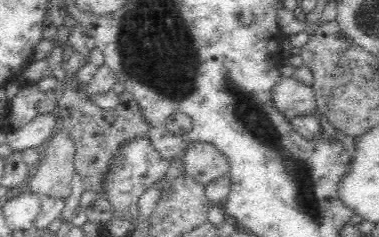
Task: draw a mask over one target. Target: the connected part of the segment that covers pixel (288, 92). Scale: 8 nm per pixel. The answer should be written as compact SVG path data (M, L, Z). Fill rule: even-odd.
M282 77L271 89L273 106L279 113L290 118L312 114L316 98L311 86L291 77Z

